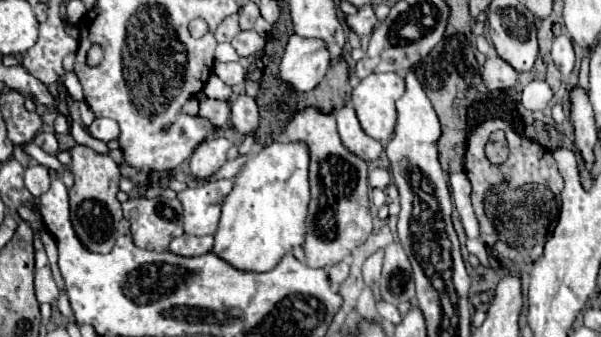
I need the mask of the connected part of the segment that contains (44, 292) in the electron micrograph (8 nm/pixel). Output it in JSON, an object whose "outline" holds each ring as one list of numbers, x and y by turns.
{"outline":[[35,251,35,295,39,303,53,303,59,295,45,251]]}

